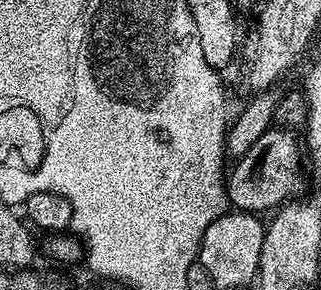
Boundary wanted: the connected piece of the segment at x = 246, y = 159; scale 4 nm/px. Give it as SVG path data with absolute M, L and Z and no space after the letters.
M274 125L256 140L248 153L237 156L234 168L229 168L226 180L226 197L231 208L242 213L273 212L295 194L298 174L304 171L304 151L293 130Z

